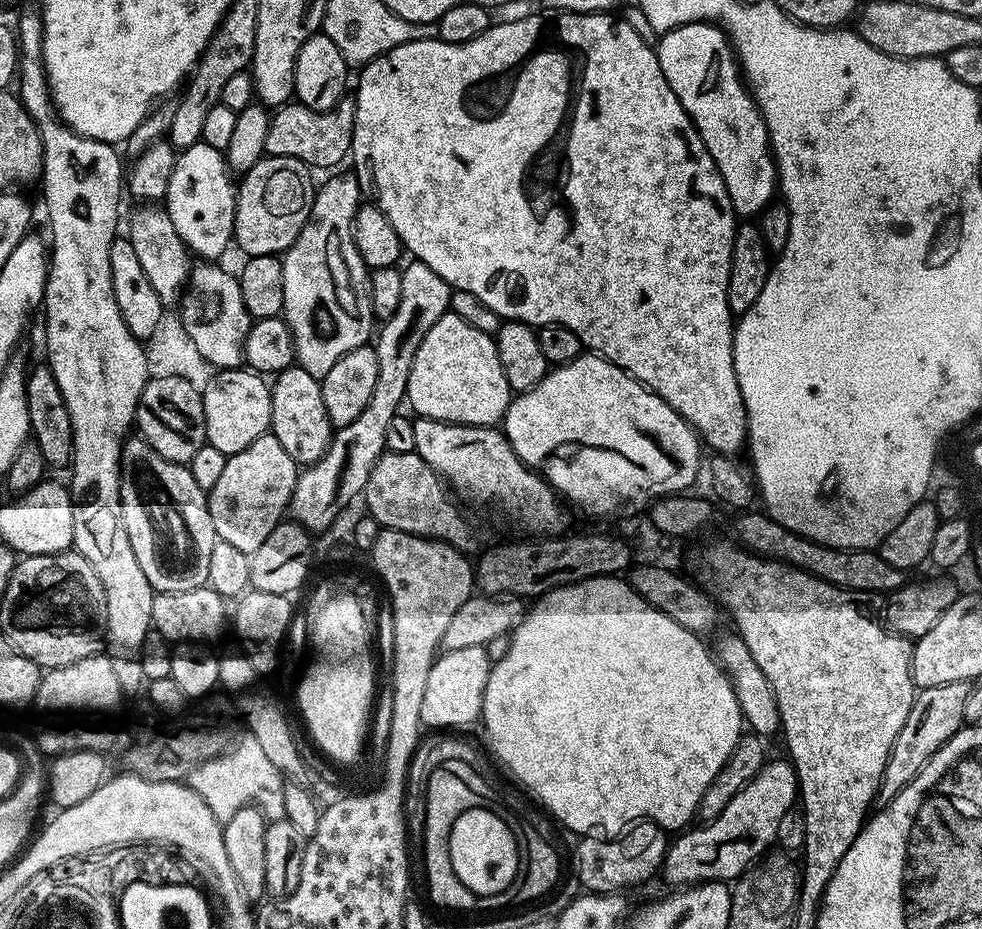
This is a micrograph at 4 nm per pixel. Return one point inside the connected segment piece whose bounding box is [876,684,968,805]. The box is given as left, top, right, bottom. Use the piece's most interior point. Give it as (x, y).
(938, 711)

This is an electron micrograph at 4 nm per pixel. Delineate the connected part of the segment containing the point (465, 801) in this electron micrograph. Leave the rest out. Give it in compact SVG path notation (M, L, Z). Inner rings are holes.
M433 767L428 776L428 793L424 796L424 880L428 883L428 896L440 908L449 908L452 912L468 912L477 907L477 897L466 886L462 886L462 878L454 874L454 862L450 862L450 832L454 830L454 822L459 816L470 810L471 804L476 804L476 796L464 787L455 776Z

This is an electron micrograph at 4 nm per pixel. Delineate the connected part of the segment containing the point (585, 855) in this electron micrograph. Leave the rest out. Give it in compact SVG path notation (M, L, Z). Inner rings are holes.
M653 820L639 821L615 838L601 838L588 834L576 848L576 876L581 889L592 894L620 894L623 888L644 884L652 875L661 871L669 841L664 840L665 829L659 828Z

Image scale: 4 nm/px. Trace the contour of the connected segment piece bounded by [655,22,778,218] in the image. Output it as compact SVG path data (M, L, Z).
M711 22L683 24L663 33L659 40L660 44L655 45L655 50L658 62L662 66L662 74L666 74L666 82L670 82L670 90L674 90L678 102L682 102L686 114L698 130L706 150L710 150L710 158L714 158L722 174L722 182L726 182L732 209L740 218L759 217L760 213L773 203L778 192L776 161L772 158L772 145L768 142L766 122L740 71L740 65L727 32Z

